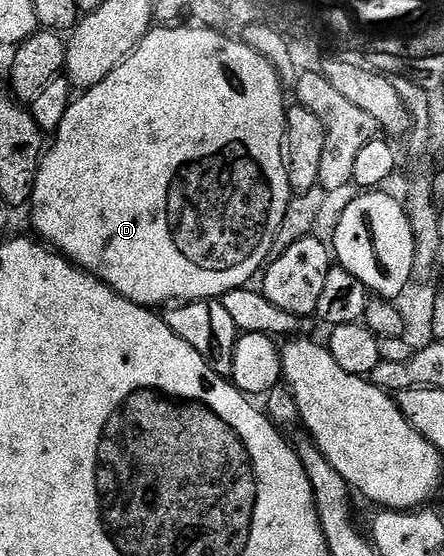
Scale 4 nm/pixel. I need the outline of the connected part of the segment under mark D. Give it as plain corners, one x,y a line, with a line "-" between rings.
202,25
152,26
133,53
129,53
127,60
117,65
117,69
113,69
113,73
109,73
101,85
93,85
71,102
59,130
54,132
52,139
55,140
51,148
49,143
39,161
39,172
29,204
31,223
36,231
34,234
75,266
95,275
118,295
142,307
155,309
158,303
167,305
172,301
219,299
231,290
246,288
251,283
250,279
255,274
256,278
268,262
281,217
285,217
287,202
293,194
287,176
285,154
288,104
283,103
283,83
266,57
255,52
239,37
230,39
221,32

